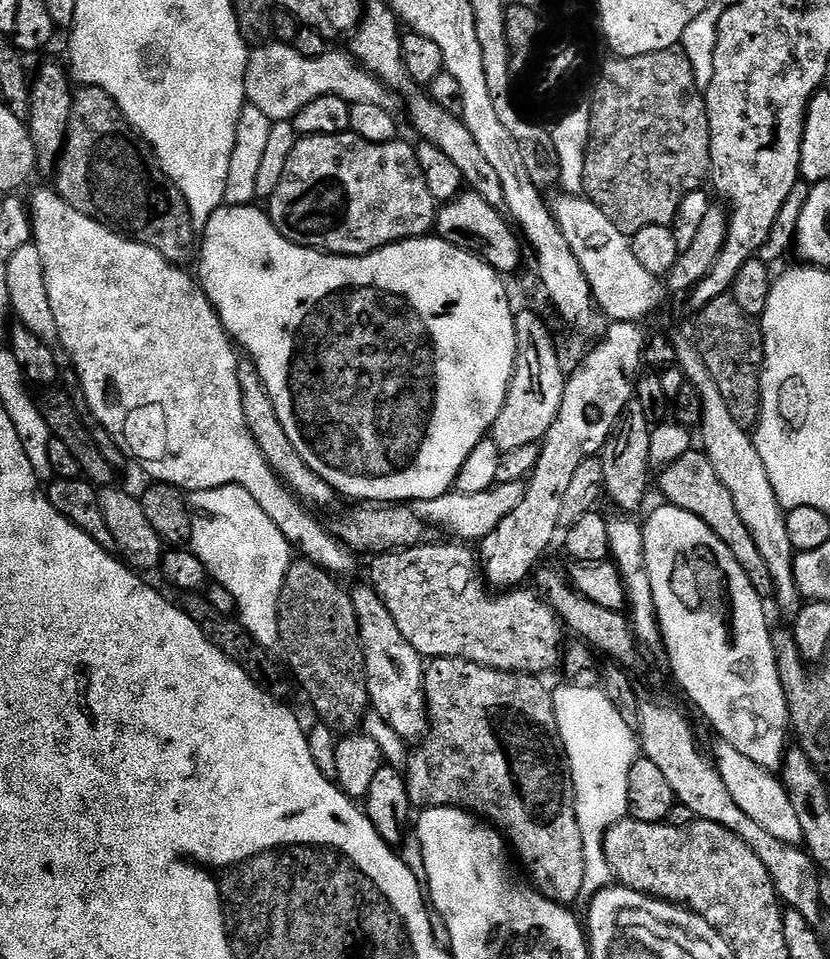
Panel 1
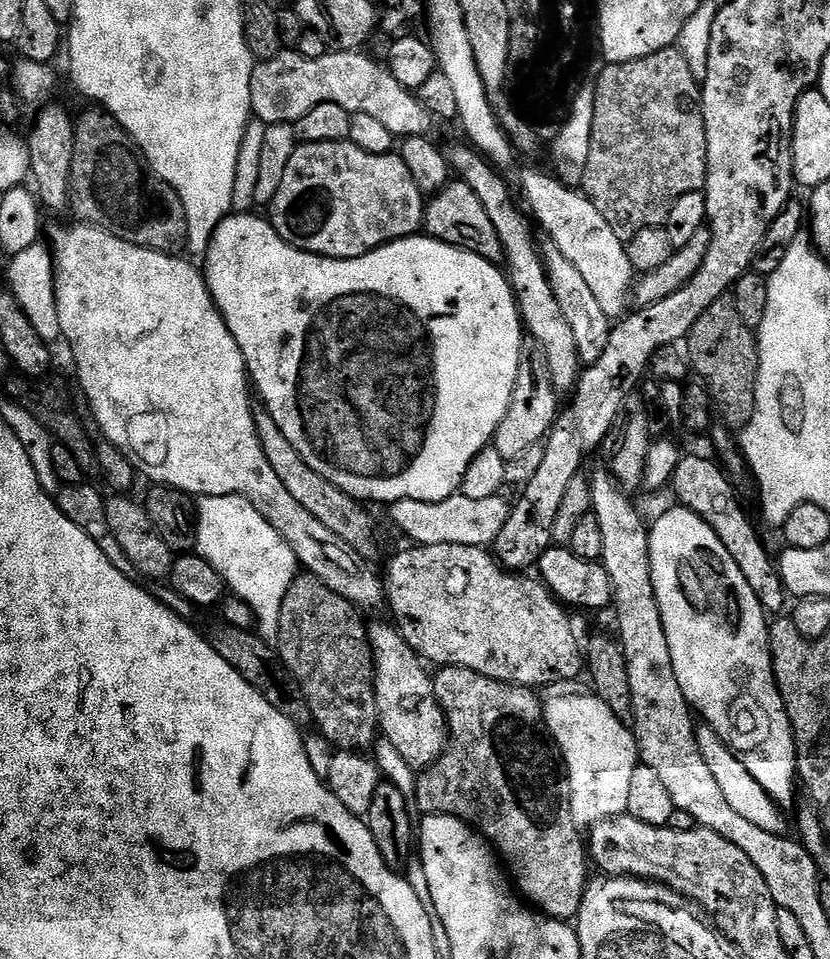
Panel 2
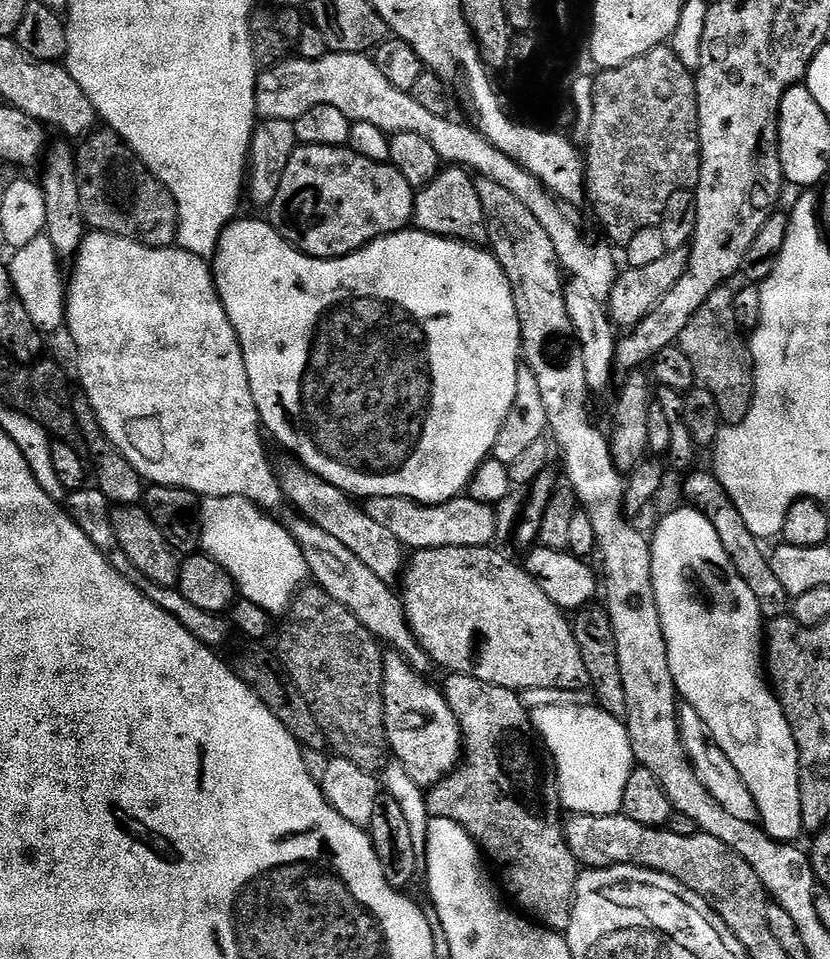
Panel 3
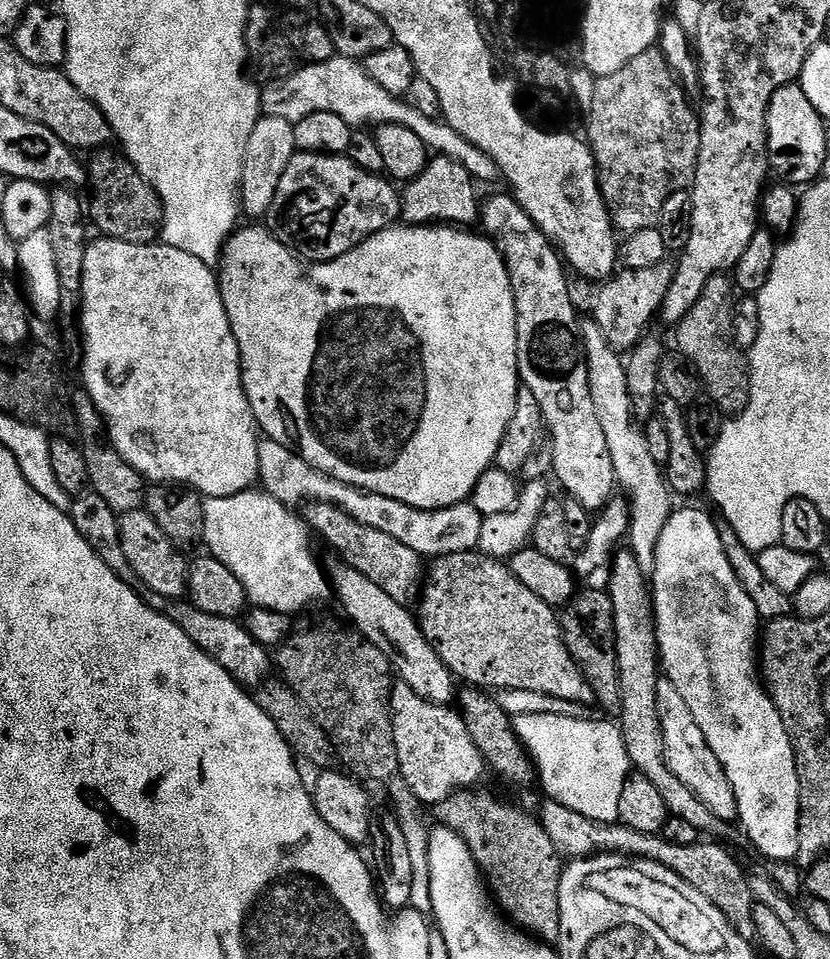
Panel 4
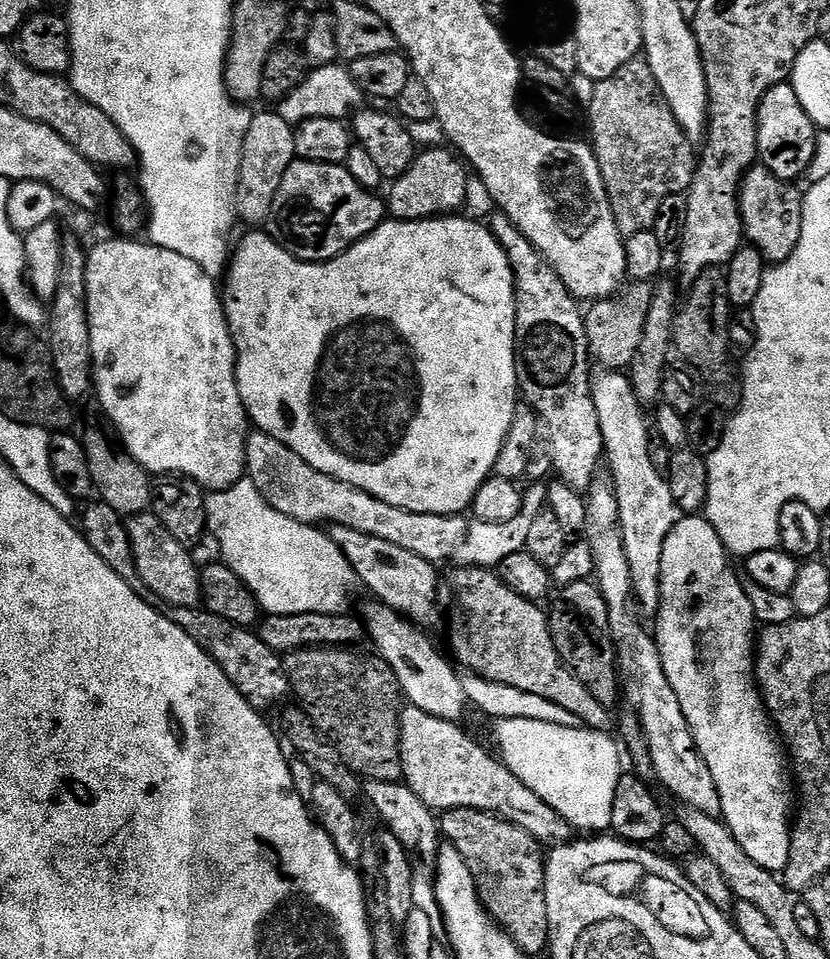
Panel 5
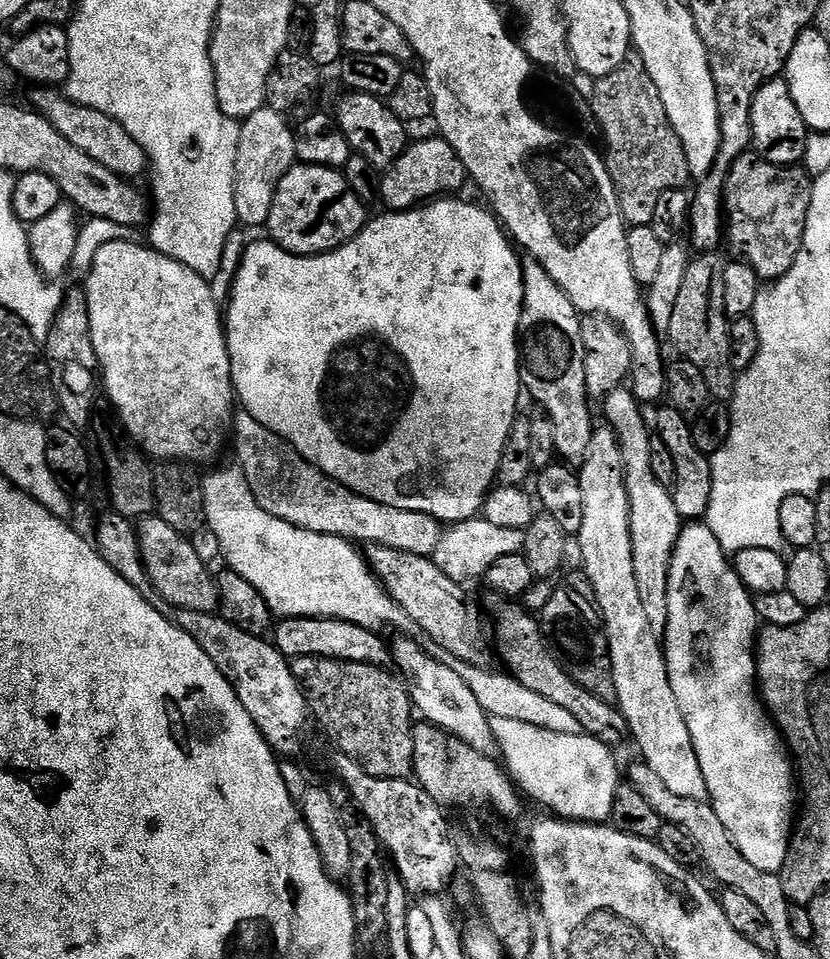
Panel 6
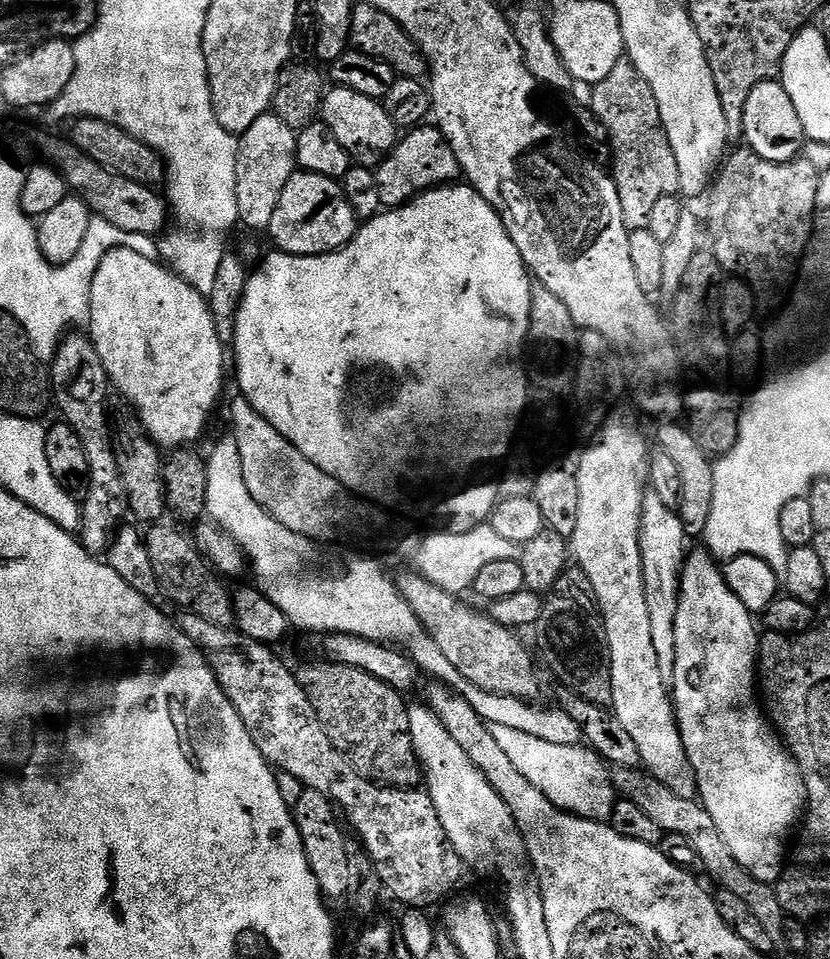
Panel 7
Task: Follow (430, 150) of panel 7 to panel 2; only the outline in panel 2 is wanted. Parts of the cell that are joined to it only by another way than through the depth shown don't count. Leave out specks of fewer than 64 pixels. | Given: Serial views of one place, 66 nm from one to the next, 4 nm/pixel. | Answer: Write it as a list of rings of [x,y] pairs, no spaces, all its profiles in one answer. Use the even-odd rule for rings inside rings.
[[[453,179],[427,201],[423,231],[433,240],[452,244],[455,248],[473,252],[487,260],[500,262],[504,259],[502,241],[498,239],[498,230],[494,230],[494,222],[490,222],[482,202],[478,202],[478,194],[474,194],[474,190],[470,190],[470,186],[466,186],[462,179]]]

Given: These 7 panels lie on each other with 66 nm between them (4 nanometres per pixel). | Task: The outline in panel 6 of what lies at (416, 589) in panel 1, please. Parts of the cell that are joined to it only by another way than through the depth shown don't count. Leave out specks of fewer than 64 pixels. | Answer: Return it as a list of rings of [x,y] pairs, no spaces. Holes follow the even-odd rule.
[[[523,607],[517,608],[500,608],[496,612],[496,636],[494,632],[494,644],[498,649],[498,656],[504,659],[504,664],[511,677],[522,686],[526,686],[529,690],[534,690],[535,694],[548,698],[550,702],[557,703],[562,706],[567,713],[572,714],[574,718],[581,723],[587,735],[592,736],[598,742],[608,745],[609,748],[616,750],[625,739],[629,739],[628,723],[626,718],[620,712],[619,707],[613,706],[609,701],[600,700],[594,694],[590,694],[586,690],[582,690],[582,686],[578,686],[578,682],[574,682],[574,678],[570,678],[570,674],[565,672],[560,661],[556,659],[549,643],[544,638],[544,631],[540,629],[540,621],[533,613],[525,610]]]

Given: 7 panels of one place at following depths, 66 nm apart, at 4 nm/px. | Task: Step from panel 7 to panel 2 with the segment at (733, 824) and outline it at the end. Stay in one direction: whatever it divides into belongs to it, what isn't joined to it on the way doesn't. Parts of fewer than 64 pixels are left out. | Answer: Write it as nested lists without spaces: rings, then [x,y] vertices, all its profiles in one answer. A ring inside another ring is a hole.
[[[672,506],[669,512],[664,512],[656,521],[651,521],[648,534],[650,542],[650,570],[652,571],[652,581],[654,582],[654,594],[658,598],[658,610],[662,614],[662,626],[666,630],[666,642],[670,642],[670,658],[674,662],[674,674],[678,678],[678,686],[682,686],[682,694],[688,699],[689,705],[698,713],[707,727],[712,728],[718,734],[718,738],[723,742],[733,754],[746,766],[750,778],[762,786],[762,790],[778,806],[785,806],[792,800],[792,791],[798,788],[798,773],[796,771],[796,743],[794,734],[790,726],[790,718],[784,709],[784,703],[780,697],[780,691],[776,685],[776,679],[772,673],[772,655],[768,645],[769,617],[764,611],[764,607],[754,598],[754,590],[750,590],[746,578],[742,575],[742,570],[738,570],[738,562],[730,558],[730,550],[718,542],[718,534],[698,518],[689,508]]]

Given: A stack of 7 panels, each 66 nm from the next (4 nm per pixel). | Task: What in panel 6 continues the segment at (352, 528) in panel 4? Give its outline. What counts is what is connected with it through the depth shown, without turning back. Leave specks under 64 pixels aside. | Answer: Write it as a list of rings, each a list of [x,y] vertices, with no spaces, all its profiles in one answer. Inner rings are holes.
[[[370,544],[366,548],[366,561],[385,594],[409,616],[411,623],[422,629],[429,641],[433,640],[442,651],[449,652],[453,661],[461,660],[464,664],[484,668],[491,662],[492,656],[494,660],[490,636],[489,633],[488,636],[484,633],[479,610],[468,608],[468,600],[460,589],[463,587],[442,574],[435,559],[406,554],[402,550],[394,550],[381,544]]]

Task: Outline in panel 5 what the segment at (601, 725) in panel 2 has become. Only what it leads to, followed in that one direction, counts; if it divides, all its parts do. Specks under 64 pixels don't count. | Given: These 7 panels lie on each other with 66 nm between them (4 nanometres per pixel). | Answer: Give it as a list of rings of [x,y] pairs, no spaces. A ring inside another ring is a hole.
[[[531,718],[497,719],[494,726],[496,726],[496,744],[500,747],[500,752],[498,751],[499,759],[504,761],[504,765],[507,766],[526,787],[532,788],[534,794],[538,794],[538,798],[542,798],[542,802],[546,802],[546,806],[550,806],[558,814],[569,818],[577,818],[576,816],[600,816],[600,818],[607,818],[610,814],[610,810],[614,810],[614,790],[618,790],[618,782],[622,775],[622,769],[620,769],[622,748],[617,741],[616,745],[615,742],[608,737],[609,733],[607,731],[595,732],[592,728],[571,728],[570,726],[552,725],[550,722],[535,721]]]

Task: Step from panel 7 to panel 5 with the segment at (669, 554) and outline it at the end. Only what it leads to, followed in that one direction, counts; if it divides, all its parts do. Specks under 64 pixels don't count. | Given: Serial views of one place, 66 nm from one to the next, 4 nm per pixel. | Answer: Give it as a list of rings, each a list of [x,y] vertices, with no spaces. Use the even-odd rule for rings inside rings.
[[[620,370],[601,371],[593,379],[592,397],[594,398],[594,410],[598,410],[598,426],[602,426],[606,466],[612,470],[610,479],[612,485],[616,487],[620,514],[620,536],[624,540],[626,562],[630,566],[632,594],[636,597],[639,611],[645,617],[652,618],[660,608],[662,596],[662,546],[666,546],[666,538],[670,534],[670,530],[674,530],[678,519],[674,494],[670,494],[667,479],[656,469],[654,462],[650,462],[650,424],[649,421],[648,424],[644,421],[645,409],[641,407],[638,398],[635,397],[629,377]]]

